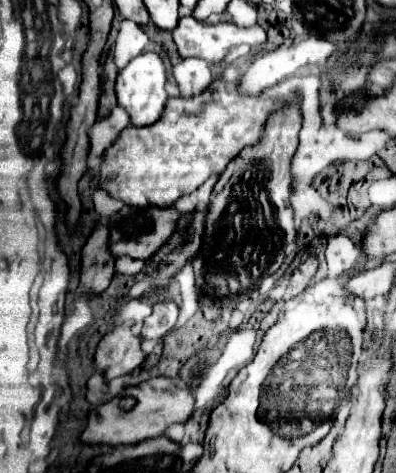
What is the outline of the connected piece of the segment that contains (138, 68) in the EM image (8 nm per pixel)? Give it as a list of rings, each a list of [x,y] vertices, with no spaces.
[[[153,51],[137,55],[137,57],[119,73],[117,85],[115,85],[117,103],[129,113],[131,125],[135,125],[135,127],[147,127],[147,125],[153,125],[153,123],[161,117],[161,111],[163,111],[165,101],[167,101],[165,81],[167,81],[165,65],[163,65],[161,57],[159,57],[157,53],[153,53]]]

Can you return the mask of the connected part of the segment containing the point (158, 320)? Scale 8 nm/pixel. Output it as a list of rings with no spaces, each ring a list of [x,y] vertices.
[[[171,301],[155,303],[153,305],[153,313],[143,323],[141,339],[143,341],[151,341],[151,339],[165,337],[171,331],[171,327],[175,325],[177,315],[179,315],[179,309],[177,309],[175,303],[171,303]]]

